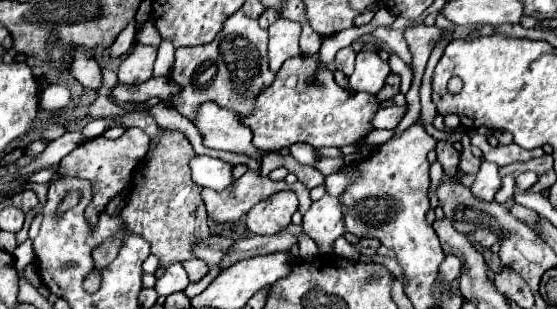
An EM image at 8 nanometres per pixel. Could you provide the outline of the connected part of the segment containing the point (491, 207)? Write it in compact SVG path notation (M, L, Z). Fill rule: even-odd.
M446 180L446 182L442 182L438 186L436 196L438 196L438 200L440 200L442 208L444 208L444 216L448 220L452 220L452 224L454 224L454 228L458 232L468 234L468 232L474 232L476 228L488 228L488 230L494 230L496 232L496 230L508 230L510 228L510 230L516 230L512 236L518 236L518 238L524 238L524 240L530 240L532 238L530 228L524 226L522 222L514 220L510 216L510 210L506 210L504 204L498 204L494 200L492 202L482 202L482 200L474 198L472 192L470 192L470 188L464 188L462 184L454 184L454 182Z

